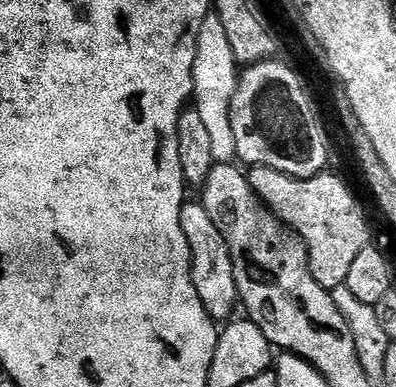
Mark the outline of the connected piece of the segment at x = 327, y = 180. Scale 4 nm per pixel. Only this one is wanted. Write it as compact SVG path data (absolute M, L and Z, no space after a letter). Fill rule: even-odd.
M262 165L250 168L247 176L253 190L274 215L305 242L313 278L330 291L344 285L351 263L355 263L359 251L371 244L365 209L353 198L348 183L332 171L323 172L318 177L292 177Z

